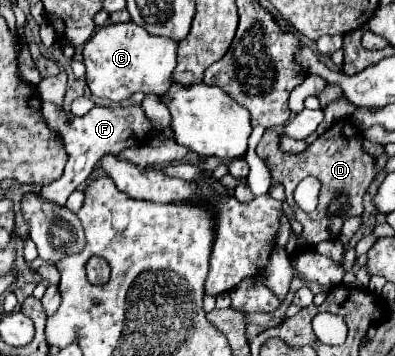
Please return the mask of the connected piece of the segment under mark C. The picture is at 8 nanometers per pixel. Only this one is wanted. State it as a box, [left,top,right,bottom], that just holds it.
[84,21,178,103]

